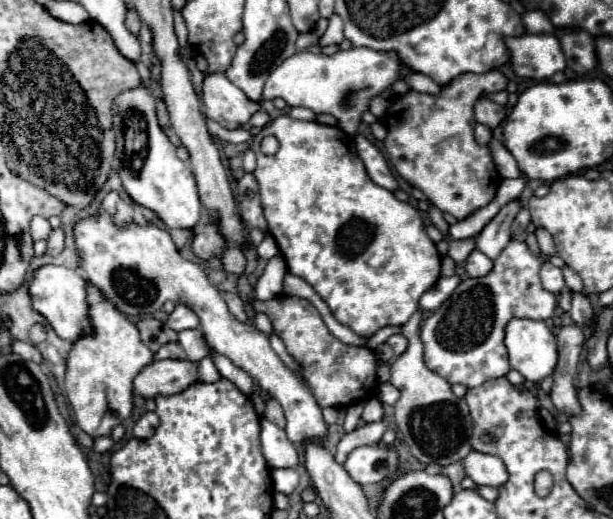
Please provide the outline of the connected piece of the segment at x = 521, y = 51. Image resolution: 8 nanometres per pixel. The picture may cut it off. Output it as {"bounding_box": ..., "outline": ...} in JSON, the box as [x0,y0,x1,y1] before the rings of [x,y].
{"bounding_box":[506,35,566,81],"outline":[[[520,35],[506,39],[510,63],[518,77],[544,81],[556,71],[564,71],[566,61],[560,41],[554,35]]]}

